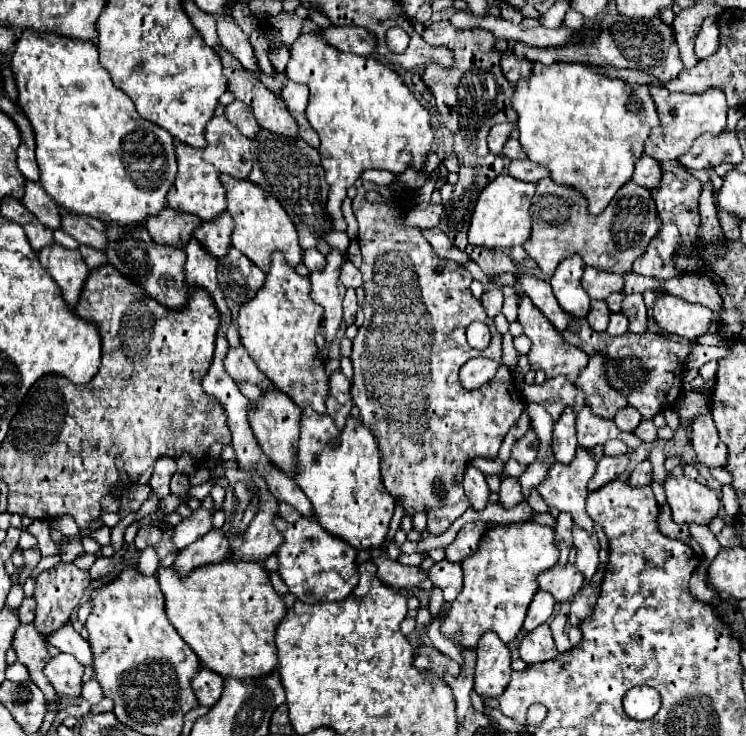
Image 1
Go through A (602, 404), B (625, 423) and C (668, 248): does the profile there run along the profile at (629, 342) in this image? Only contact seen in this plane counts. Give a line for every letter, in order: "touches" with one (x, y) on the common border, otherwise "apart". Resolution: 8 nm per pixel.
A: touches (607, 376)
B: touches (637, 410)
C: apart

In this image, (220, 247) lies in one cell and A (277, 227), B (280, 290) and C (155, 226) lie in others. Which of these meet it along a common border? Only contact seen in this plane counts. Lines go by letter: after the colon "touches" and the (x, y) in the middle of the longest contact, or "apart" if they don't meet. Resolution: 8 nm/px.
A: touches (233, 225)
B: apart
C: touches (195, 228)

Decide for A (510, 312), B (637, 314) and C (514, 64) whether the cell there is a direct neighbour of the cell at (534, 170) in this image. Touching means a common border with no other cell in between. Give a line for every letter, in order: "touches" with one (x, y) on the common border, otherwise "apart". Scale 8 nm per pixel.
A: apart
B: apart
C: apart

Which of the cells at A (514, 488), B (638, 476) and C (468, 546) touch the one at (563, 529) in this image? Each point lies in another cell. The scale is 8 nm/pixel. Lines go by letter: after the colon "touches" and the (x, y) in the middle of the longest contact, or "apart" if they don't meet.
A: apart
B: apart
C: apart

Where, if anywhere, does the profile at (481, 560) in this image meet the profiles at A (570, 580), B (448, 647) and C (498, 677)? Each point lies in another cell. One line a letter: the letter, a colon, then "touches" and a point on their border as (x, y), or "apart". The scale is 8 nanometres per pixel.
A: touches (541, 572)
B: touches (441, 626)
C: touches (496, 636)

